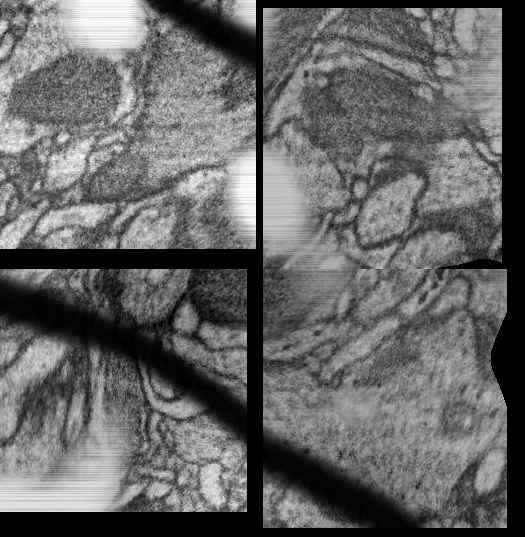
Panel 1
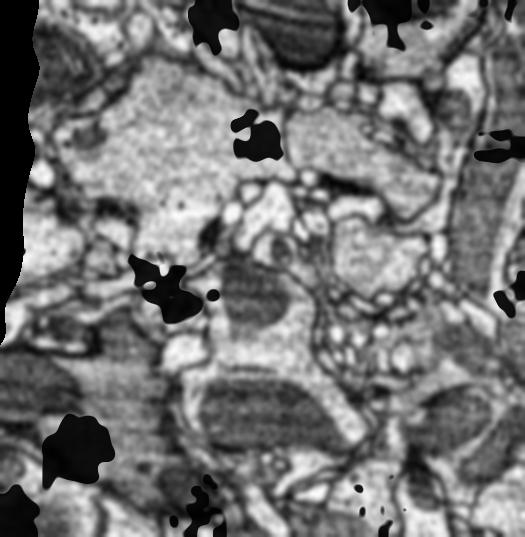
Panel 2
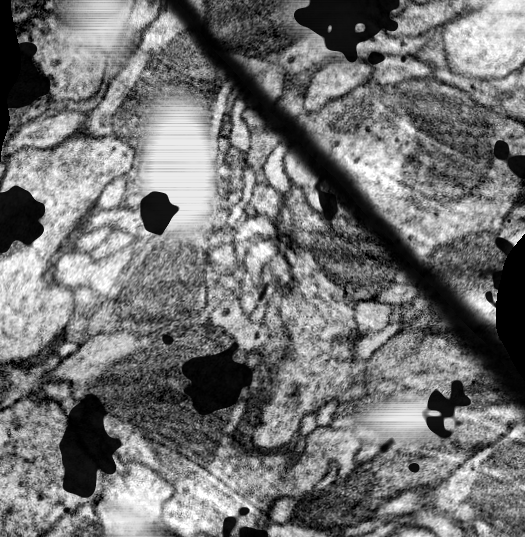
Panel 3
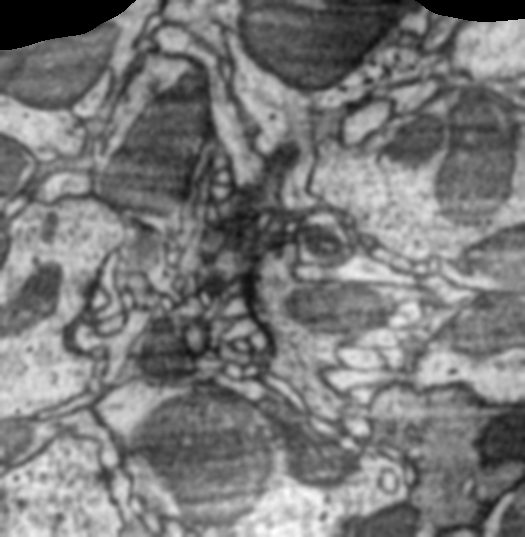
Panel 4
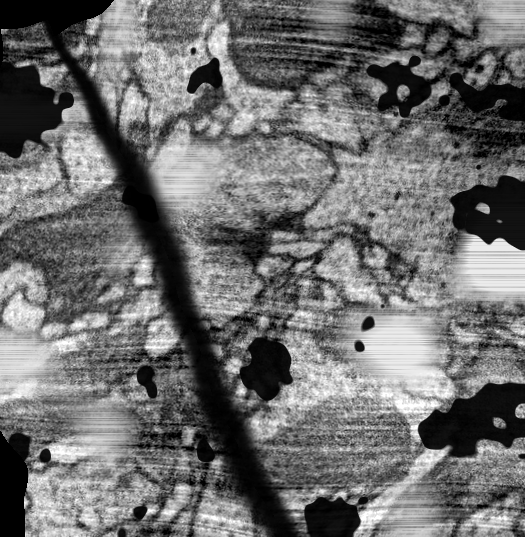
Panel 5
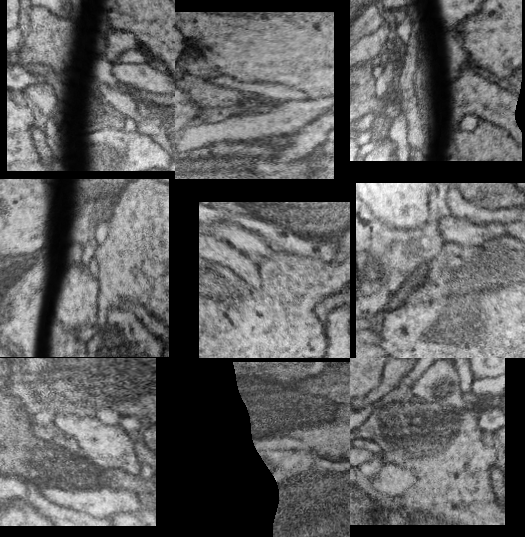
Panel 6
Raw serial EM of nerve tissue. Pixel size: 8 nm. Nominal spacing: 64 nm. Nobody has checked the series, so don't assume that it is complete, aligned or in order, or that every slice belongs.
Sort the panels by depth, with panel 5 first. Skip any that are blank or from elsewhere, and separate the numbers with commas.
5, 2, 1, 6, 3, 4

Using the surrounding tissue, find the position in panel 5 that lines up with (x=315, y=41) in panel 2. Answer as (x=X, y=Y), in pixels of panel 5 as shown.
(x=254, y=56)

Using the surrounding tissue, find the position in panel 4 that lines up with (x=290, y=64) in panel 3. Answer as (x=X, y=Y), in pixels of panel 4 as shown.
(x=331, y=105)

